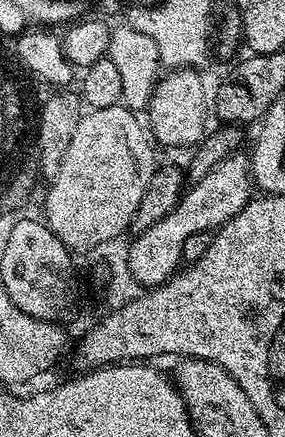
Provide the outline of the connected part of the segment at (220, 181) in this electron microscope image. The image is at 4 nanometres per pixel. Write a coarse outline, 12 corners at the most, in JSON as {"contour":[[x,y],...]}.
{"contour":[[243,151],[193,183],[129,243],[137,285],[176,275],[186,238],[219,230],[253,196]]}

